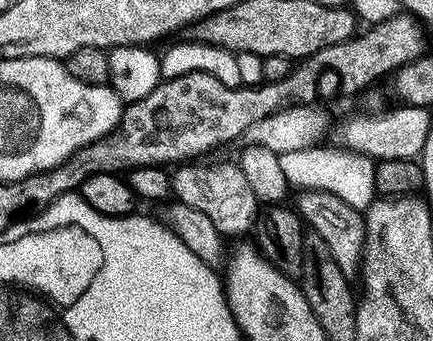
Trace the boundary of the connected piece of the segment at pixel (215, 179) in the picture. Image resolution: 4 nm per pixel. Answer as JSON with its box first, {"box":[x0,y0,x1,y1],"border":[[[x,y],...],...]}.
{"box":[172,161,259,236],"border":[[[231,161],[213,163],[210,167],[193,166],[197,165],[181,165],[172,172],[173,195],[176,202],[193,206],[204,216],[211,217],[215,229],[220,231],[222,236],[243,234],[252,225],[259,209],[259,202],[238,164]]]}

